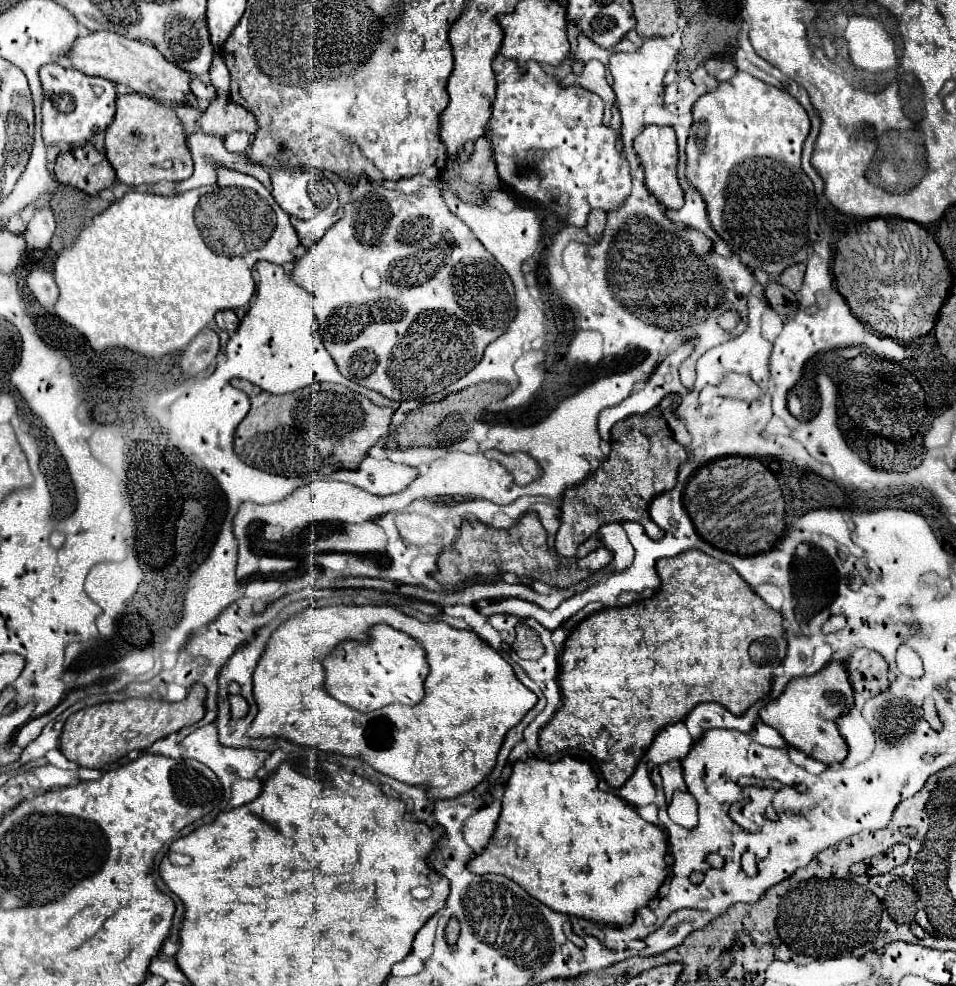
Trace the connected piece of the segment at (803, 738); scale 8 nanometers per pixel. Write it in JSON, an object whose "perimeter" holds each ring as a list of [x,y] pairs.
{"perimeter":[[[833,660],[811,676],[793,678],[779,698],[769,700],[759,710],[759,718],[775,728],[789,746],[805,752],[815,760],[821,760],[823,764],[833,764],[841,762],[847,756],[847,744],[841,738],[835,720],[837,716],[847,712],[851,704],[853,690],[847,682],[847,666],[843,660]]]}

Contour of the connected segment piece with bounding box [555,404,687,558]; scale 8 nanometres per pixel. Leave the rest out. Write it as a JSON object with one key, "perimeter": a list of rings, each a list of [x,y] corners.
{"perimeter":[[[663,404],[643,416],[631,416],[611,428],[611,454],[581,484],[565,490],[561,504],[561,528],[555,538],[559,556],[573,558],[577,546],[607,522],[639,522],[653,540],[663,538],[663,530],[649,518],[647,506],[659,492],[671,490],[677,482],[677,468],[683,464],[685,448],[673,440],[663,418]]]}

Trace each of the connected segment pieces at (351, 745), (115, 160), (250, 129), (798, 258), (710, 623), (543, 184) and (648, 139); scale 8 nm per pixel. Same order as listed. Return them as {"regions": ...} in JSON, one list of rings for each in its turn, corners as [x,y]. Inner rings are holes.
{"regions":[[[[325,606],[305,608],[293,614],[271,634],[265,652],[257,662],[253,674],[253,694],[259,712],[251,722],[247,736],[279,736],[289,742],[315,746],[325,752],[361,756],[377,772],[387,774],[395,780],[407,784],[427,784],[427,794],[433,800],[455,798],[473,790],[481,780],[485,780],[495,766],[495,758],[507,730],[519,724],[521,718],[537,704],[537,696],[517,680],[513,668],[501,658],[501,654],[493,650],[487,642],[483,642],[473,630],[457,630],[445,622],[423,624],[417,618],[403,614],[393,606]],[[375,624],[389,624],[409,634],[425,648],[431,670],[425,680],[425,698],[419,704],[391,704],[363,714],[337,702],[333,696],[325,692],[323,660],[343,640],[367,642],[369,630]]],[[[141,94],[117,96],[117,112],[105,130],[105,148],[117,180],[127,186],[157,184],[161,180],[181,182],[193,174],[191,152],[187,150],[187,132],[173,108]]],[[[217,96],[207,110],[211,112],[203,112],[203,118],[213,122],[207,126],[207,134],[225,138],[231,132],[247,132],[249,136],[253,136],[257,130],[255,118],[251,118],[251,114],[247,114],[247,110],[243,110],[241,106],[235,106],[229,96]]],[[[737,72],[731,80],[721,82],[715,90],[703,94],[693,106],[693,138],[687,140],[687,180],[701,192],[715,232],[731,246],[731,250],[741,258],[741,262],[745,266],[749,266],[751,270],[763,268],[767,274],[779,276],[785,268],[789,268],[797,262],[805,262],[807,260],[807,246],[821,238],[821,230],[817,224],[817,212],[815,212],[813,184],[807,178],[807,174],[801,170],[801,148],[803,148],[803,142],[809,134],[809,128],[811,128],[809,116],[807,116],[805,108],[795,98],[791,98],[787,92],[783,92],[775,86],[769,86],[769,84],[757,80],[755,76],[751,76],[747,72]]],[[[687,550],[673,558],[659,560],[657,574],[661,574],[661,586],[651,598],[629,606],[603,608],[587,616],[587,620],[569,634],[563,644],[557,676],[563,704],[539,734],[543,754],[555,754],[567,748],[581,748],[593,754],[603,764],[605,782],[613,788],[627,782],[655,734],[667,724],[681,722],[697,704],[719,702],[729,712],[743,714],[755,700],[765,698],[773,670],[779,666],[779,660],[785,658],[787,650],[781,614],[767,606],[729,564],[701,550]],[[763,638],[775,644],[775,652],[769,652],[765,664],[755,664],[747,650],[753,640]],[[603,732],[607,732],[611,740],[601,742],[599,736],[603,736]]],[[[505,62],[505,68],[497,74],[497,98],[493,102],[493,114],[487,124],[499,178],[509,186],[515,184],[519,194],[545,204],[571,226],[585,226],[589,210],[593,208],[601,208],[605,212],[617,208],[631,192],[629,164],[619,150],[617,132],[603,126],[601,118],[603,102],[599,96],[579,86],[561,88],[543,72],[537,62],[529,62],[525,74],[519,72],[515,62]]],[[[647,126],[633,142],[635,152],[641,158],[641,166],[645,170],[645,184],[647,188],[655,194],[655,198],[665,204],[667,208],[681,208],[683,206],[683,188],[677,178],[677,160],[679,160],[679,150],[677,150],[677,138],[675,130],[669,126]]]]}

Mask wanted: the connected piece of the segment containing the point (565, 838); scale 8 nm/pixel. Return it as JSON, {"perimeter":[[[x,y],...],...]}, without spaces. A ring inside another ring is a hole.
{"perimeter":[[[564,755],[557,762],[529,758],[513,764],[513,774],[505,784],[503,810],[491,842],[467,862],[467,870],[507,876],[555,912],[623,926],[631,924],[635,912],[657,896],[667,876],[665,854],[667,836],[659,826],[645,822],[629,802],[623,802],[611,792],[603,792],[589,762]]]}

